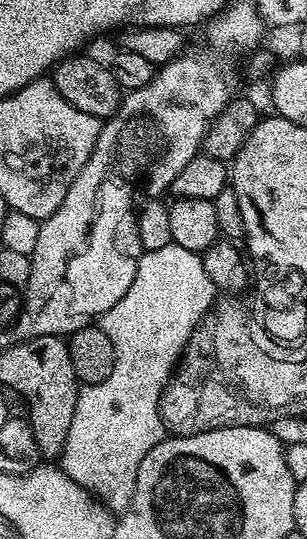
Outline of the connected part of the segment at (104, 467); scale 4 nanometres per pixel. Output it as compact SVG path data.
M172 242L164 245L164 249L139 254L136 277L132 285L128 285L128 293L124 293L124 297L100 317L101 329L114 346L114 368L104 381L79 390L76 413L68 428L68 441L60 456L60 466L69 479L79 483L111 512L126 510L134 496L140 461L144 461L144 457L148 457L150 450L167 434L162 422L162 392L183 358L190 335L214 306L215 296L216 288L205 273L202 255Z

